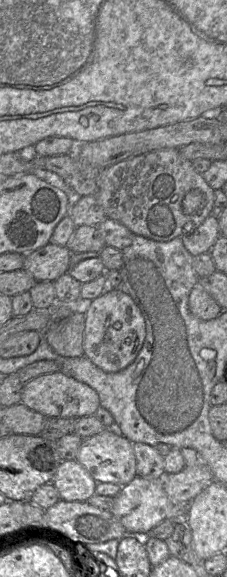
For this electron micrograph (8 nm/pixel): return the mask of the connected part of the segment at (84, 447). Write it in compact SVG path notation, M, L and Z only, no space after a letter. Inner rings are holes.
M114 429L82 438L76 461L97 483L126 486L137 476L134 443Z

